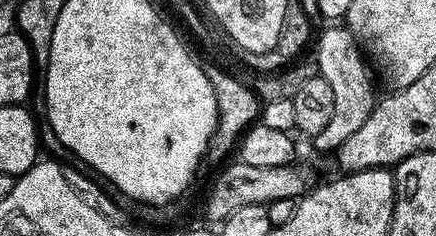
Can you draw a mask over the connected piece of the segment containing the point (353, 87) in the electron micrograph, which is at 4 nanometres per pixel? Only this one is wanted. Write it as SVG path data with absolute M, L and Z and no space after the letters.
M327 26L320 36L318 33L317 44L318 40L319 49L313 55L313 60L319 65L319 75L323 76L333 89L333 118L329 118L329 126L325 126L321 134L314 136L313 144L317 151L331 154L341 146L341 142L345 142L345 138L349 138L349 134L354 134L365 123L365 118L369 118L369 114L375 109L376 81L363 49L346 26Z

